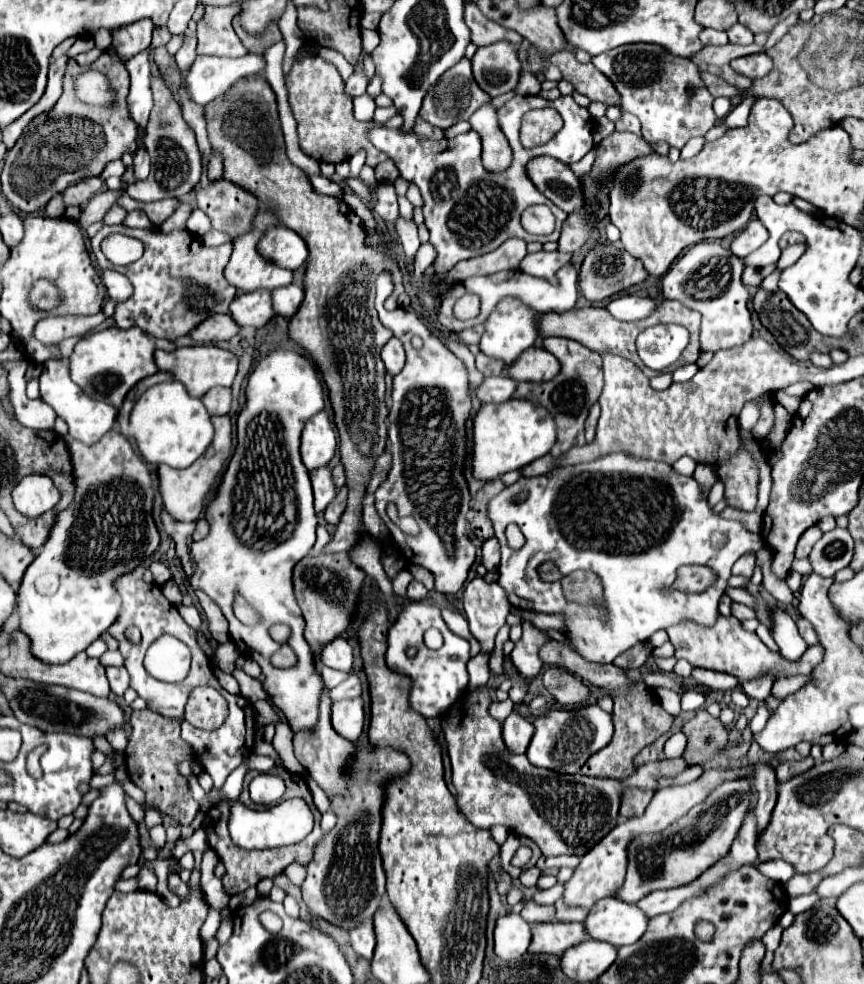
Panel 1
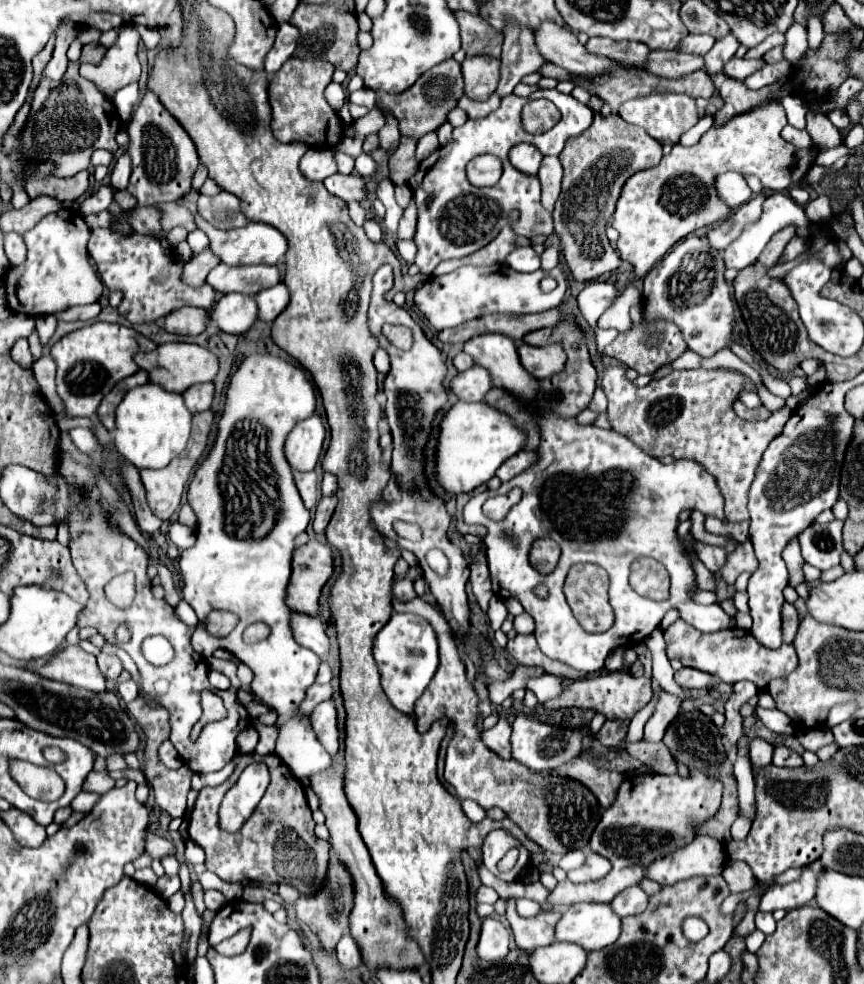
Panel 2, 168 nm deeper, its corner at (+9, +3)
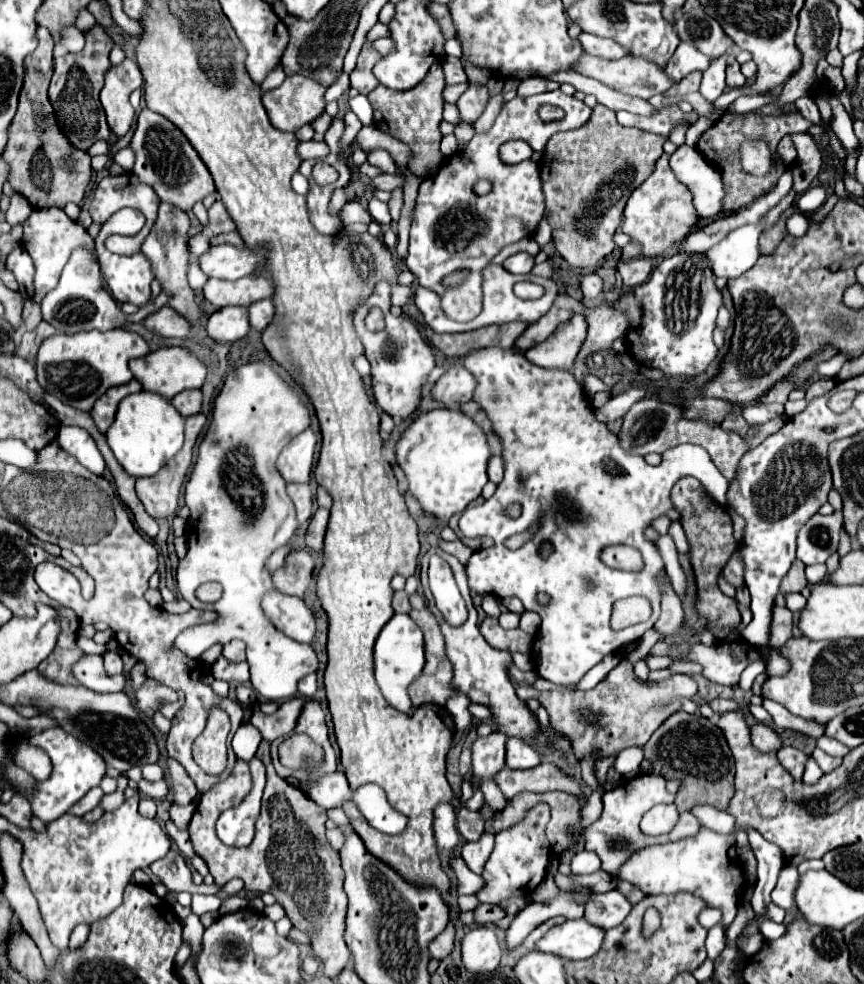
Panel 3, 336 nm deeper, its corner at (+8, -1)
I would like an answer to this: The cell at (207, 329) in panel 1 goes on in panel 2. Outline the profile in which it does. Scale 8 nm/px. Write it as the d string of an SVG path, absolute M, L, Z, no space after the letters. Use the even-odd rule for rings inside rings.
M181 307L163 317L161 325L165 331L175 335L199 335L205 329L207 311L197 307Z

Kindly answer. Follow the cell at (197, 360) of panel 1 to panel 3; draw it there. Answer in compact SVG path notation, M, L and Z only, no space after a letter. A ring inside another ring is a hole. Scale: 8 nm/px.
M162 347L144 357L130 359L130 371L134 373L134 377L142 383L142 387L146 391L164 395L166 399L172 399L174 395L182 393L184 389L200 389L206 381L206 373L208 373L206 365L184 347Z

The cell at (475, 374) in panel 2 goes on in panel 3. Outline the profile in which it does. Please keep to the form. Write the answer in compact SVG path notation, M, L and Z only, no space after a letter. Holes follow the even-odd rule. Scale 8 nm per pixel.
M456 367L446 371L434 385L432 395L438 403L456 409L462 403L468 403L474 399L474 391L476 391L476 379L474 375L470 375L470 371L466 371L464 367Z

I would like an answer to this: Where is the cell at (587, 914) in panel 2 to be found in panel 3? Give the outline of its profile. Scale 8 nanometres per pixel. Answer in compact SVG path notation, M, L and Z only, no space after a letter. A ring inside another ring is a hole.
M586 917L564 921L552 927L538 943L538 951L560 955L562 959L588 959L596 955L604 943L606 931L594 927Z

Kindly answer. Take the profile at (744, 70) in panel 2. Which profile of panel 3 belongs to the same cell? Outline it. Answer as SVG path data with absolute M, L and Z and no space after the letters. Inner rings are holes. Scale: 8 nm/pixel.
M730 59L730 61L728 61L728 67L726 67L726 85L728 85L730 89L734 89L734 87L744 87L744 85L746 85L746 77L742 75L740 65L738 65L736 59Z

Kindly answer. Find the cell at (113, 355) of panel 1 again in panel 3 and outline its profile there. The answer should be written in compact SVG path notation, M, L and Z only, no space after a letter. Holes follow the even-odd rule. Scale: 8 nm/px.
M124 329L112 331L82 331L76 335L54 335L42 341L38 357L36 357L36 373L38 383L52 395L56 395L62 403L90 411L100 395L104 395L114 385L128 383L134 375L128 369L128 361L132 357L142 357L150 351L148 343ZM48 369L52 373L48 373Z

